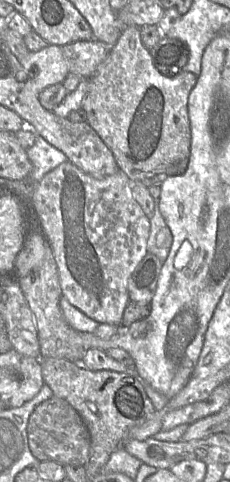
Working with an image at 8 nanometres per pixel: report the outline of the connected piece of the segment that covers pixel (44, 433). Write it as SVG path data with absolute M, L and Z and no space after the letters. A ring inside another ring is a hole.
M53 396L36 406L27 425L29 448L39 461L86 466L90 456L89 430L79 413L64 399Z

